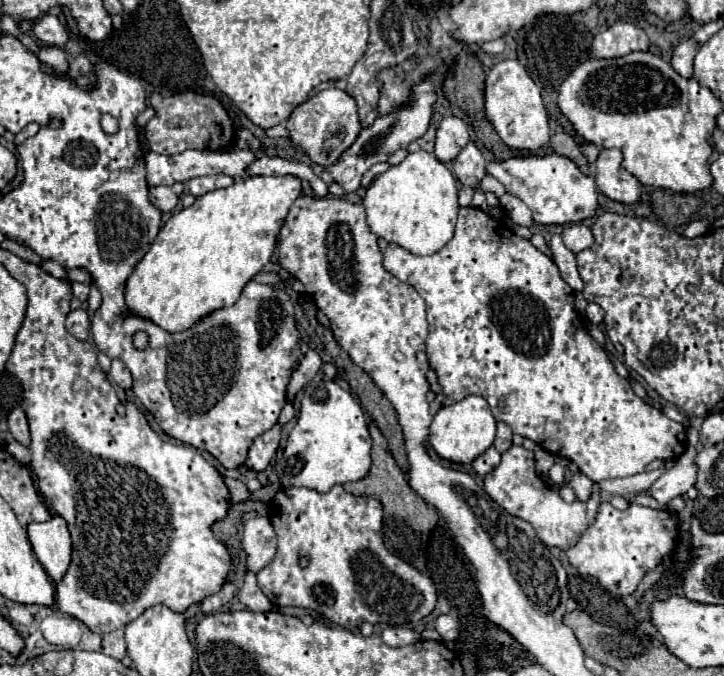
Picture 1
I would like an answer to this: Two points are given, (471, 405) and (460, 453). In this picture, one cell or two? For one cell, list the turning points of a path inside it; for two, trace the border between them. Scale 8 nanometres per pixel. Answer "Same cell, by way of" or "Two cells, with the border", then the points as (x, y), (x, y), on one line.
Same cell, by way of (477, 431)

